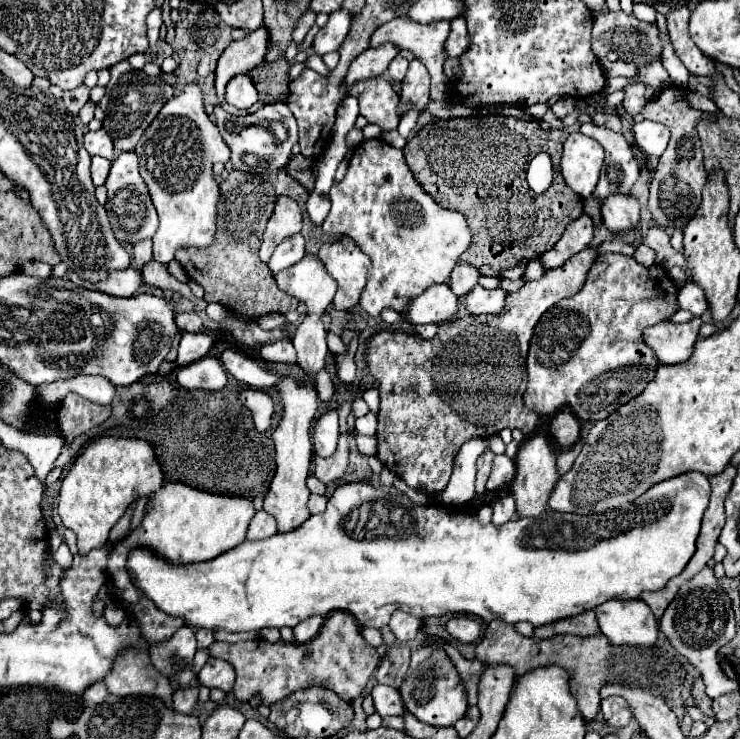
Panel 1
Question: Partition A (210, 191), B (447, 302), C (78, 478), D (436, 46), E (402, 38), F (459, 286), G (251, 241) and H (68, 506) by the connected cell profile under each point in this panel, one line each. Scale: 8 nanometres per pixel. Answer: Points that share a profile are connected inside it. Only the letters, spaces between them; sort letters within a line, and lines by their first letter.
A
B
C H
D E
F
G

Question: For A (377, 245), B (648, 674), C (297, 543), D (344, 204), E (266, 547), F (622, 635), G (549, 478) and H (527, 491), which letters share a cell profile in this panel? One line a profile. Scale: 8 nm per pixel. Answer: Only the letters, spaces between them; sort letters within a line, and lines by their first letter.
A D
B
C E
F
G H

